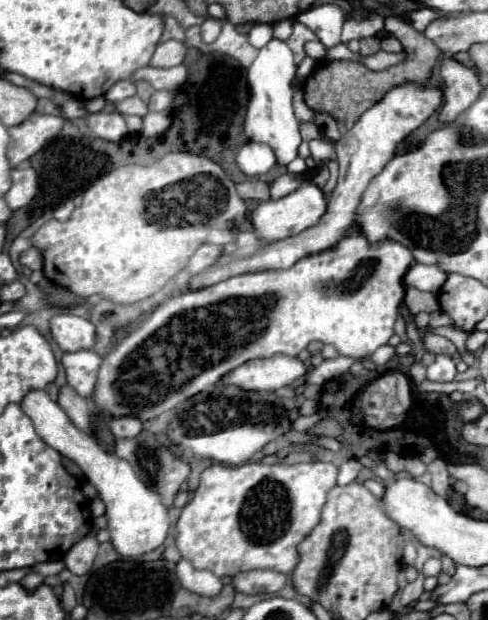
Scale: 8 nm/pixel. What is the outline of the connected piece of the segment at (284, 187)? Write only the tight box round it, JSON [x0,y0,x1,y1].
[271,172,301,200]

